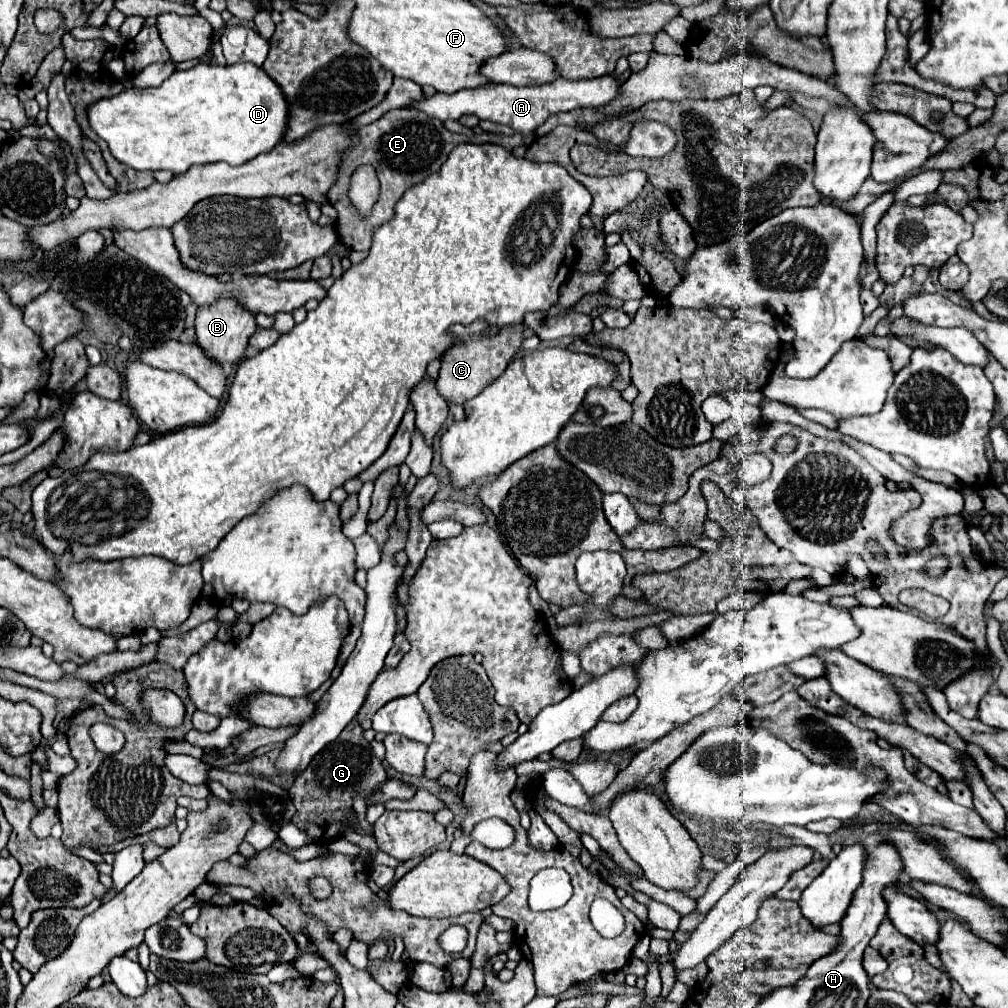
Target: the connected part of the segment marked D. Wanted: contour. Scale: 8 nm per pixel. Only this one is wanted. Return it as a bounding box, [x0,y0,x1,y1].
[87,63,287,175]

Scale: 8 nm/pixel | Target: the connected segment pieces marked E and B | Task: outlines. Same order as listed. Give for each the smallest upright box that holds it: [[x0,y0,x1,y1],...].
[[329,109,463,251],[195,297,257,365]]

